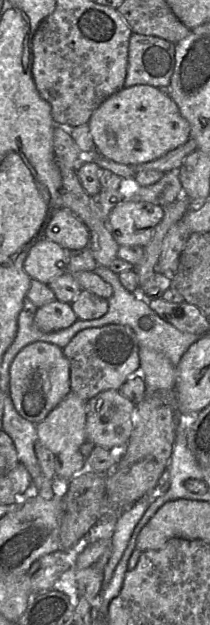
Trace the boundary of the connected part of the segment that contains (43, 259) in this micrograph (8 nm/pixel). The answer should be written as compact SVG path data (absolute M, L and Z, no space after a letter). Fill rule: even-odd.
M45 237L29 250L24 260L24 270L31 279L49 284L68 272L68 253L57 243Z

